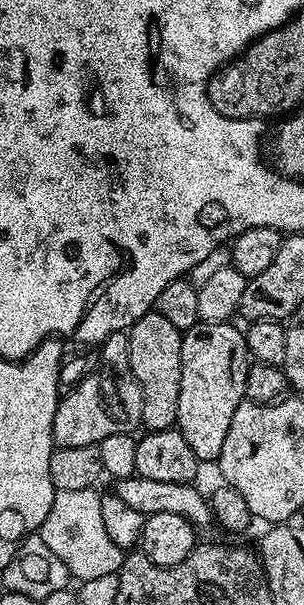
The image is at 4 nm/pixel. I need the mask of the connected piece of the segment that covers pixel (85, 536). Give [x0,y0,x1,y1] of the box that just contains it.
[38,488,125,582]

